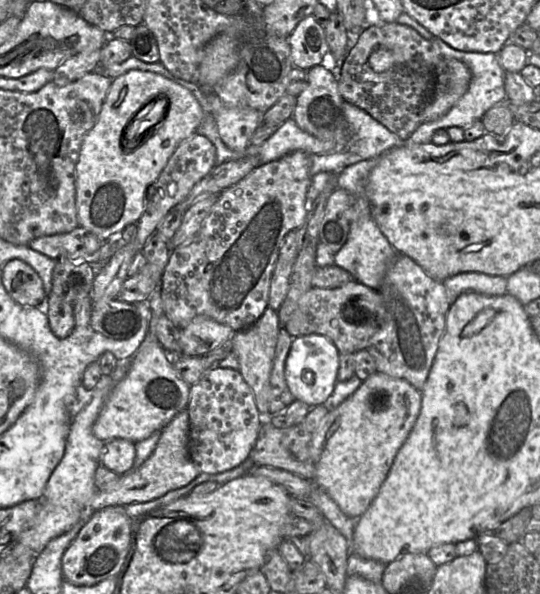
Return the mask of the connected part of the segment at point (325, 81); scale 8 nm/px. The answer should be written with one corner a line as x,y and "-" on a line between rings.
319,64
308,71
308,85
298,96
293,119
300,129
320,139
335,143
335,150
343,151
351,139
349,126
343,112
344,99
338,90
337,76

